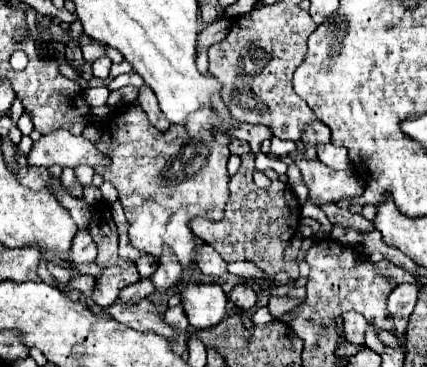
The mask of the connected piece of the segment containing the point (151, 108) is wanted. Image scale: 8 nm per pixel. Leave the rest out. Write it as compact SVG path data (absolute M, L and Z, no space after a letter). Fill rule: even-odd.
M142 86L142 88L140 88L138 102L140 102L142 110L146 112L150 124L154 124L154 128L158 128L160 132L166 132L166 130L170 128L170 122L168 122L168 120L164 118L164 114L160 112L158 102L156 102L156 96L154 96L154 92L152 92L148 86Z

